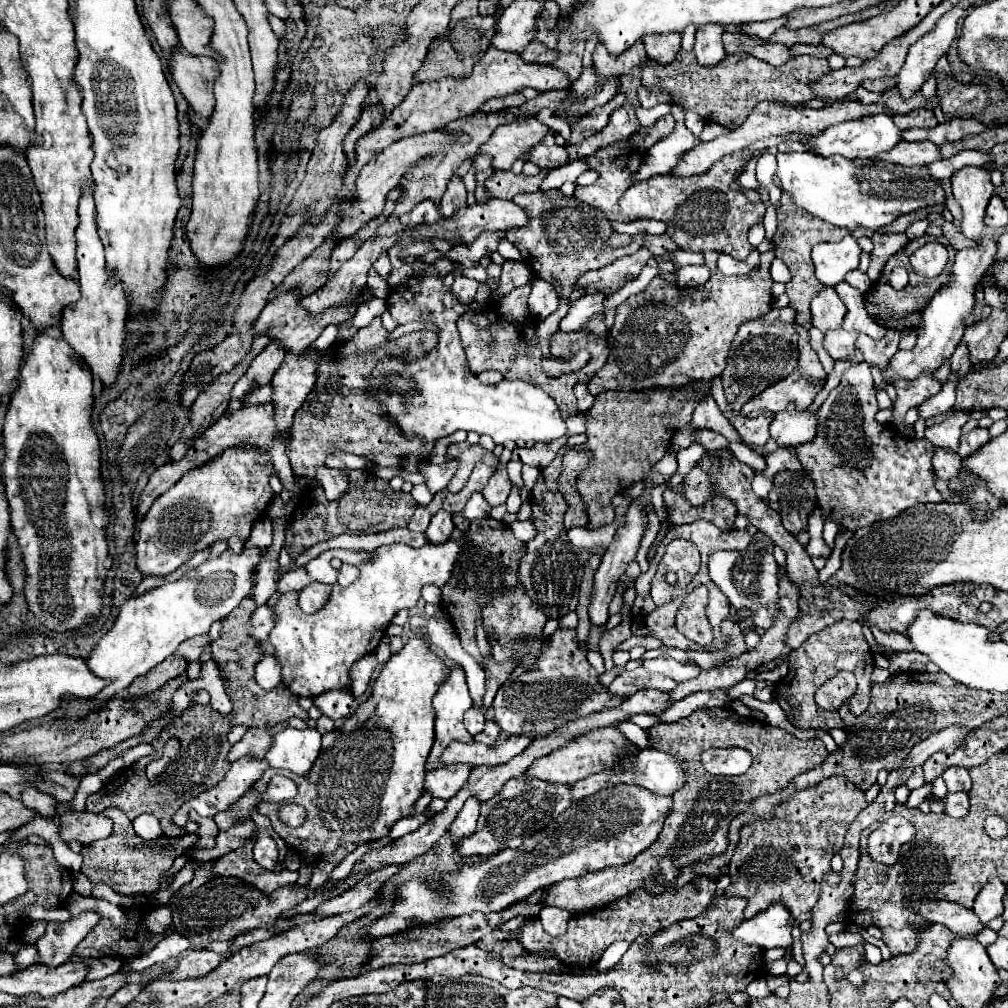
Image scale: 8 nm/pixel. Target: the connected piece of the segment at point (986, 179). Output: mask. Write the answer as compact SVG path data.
M966 167L954 173L952 191L954 199L962 207L962 223L960 231L968 239L982 239L986 231L984 215L990 197L994 195L994 185L990 183L990 173L982 167Z

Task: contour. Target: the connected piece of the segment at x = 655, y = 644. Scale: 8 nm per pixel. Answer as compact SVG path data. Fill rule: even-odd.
M632 636L631 639L624 641L617 648L617 651L629 651L635 646L643 646L645 649L658 649L663 645L660 639L654 636L640 637Z

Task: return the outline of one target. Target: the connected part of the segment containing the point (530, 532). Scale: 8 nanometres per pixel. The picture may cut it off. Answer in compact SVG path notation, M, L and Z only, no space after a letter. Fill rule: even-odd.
M514 521L510 525L510 529L516 535L516 539L520 539L520 541L528 541L530 537L534 537L534 525L530 525L528 521Z

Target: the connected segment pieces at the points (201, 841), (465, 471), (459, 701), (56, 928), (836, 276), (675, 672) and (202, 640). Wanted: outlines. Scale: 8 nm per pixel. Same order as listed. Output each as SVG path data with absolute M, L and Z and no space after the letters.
M196 813L190 815L192 821L196 821L198 824L198 830L196 835L198 836L198 841L194 847L203 848L203 847L212 847L215 844L215 838L218 835L219 829L211 817L198 817Z
M468 443L448 445L446 463L448 461L458 463L458 471L454 473L454 477L448 483L450 493L458 493L466 485L466 481L468 481L468 477L470 477L476 463L486 463L490 467L498 465L498 457L492 451L486 451L482 445L468 445Z
M454 665L450 669L450 677L444 681L444 685L434 695L434 711L436 711L436 741L430 751L428 761L438 761L442 755L442 749L454 739L470 743L472 737L466 733L466 727L462 725L462 715L472 707L472 697L466 687L464 669L462 665Z
M82 913L72 921L66 923L48 923L46 933L38 939L38 955L40 963L46 963L50 967L56 967L60 963L66 963L76 949L76 945L84 939L84 935L100 921L100 915L96 913Z
M846 235L836 243L816 243L812 247L816 279L830 287L844 281L846 273L858 267L860 253L862 247L852 235Z
M650 659L650 661L644 661L642 667L648 671L648 673L662 673L678 683L682 681L688 681L692 677L696 677L700 673L700 667L698 665L684 665L684 663L678 663L674 659Z
M208 635L186 639L184 643L180 643L180 645L178 645L178 649L174 651L174 655L178 655L178 657L184 657L184 659L186 659L186 663L198 661L198 657L202 655L202 651L204 651L204 645L208 645L208 641L210 641L210 637L208 637Z

